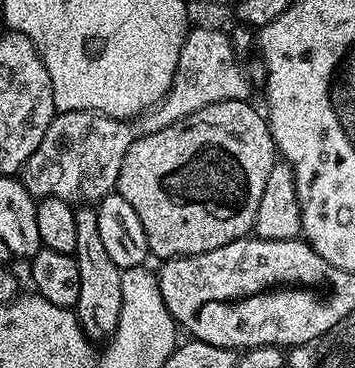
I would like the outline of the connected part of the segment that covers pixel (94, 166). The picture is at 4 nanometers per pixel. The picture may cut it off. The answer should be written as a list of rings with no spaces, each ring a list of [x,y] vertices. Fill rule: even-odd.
[[[191,28],[186,34],[184,47],[180,47],[180,59],[174,72],[174,78],[170,89],[158,104],[139,113],[133,119],[121,117],[109,117],[103,113],[89,113],[88,111],[68,111],[58,113],[51,120],[51,125],[44,132],[44,137],[36,151],[26,161],[20,170],[22,185],[35,197],[55,197],[73,202],[74,197],[82,196],[86,203],[103,201],[108,194],[115,192],[118,176],[120,175],[120,163],[124,163],[124,155],[128,147],[137,137],[152,135],[164,127],[168,127],[177,121],[183,121],[188,115],[208,107],[212,103],[221,101],[245,101],[251,95],[250,81],[246,78],[244,70],[238,66],[238,57],[234,54],[234,45],[218,29]]]

